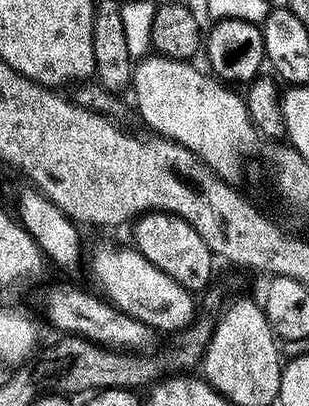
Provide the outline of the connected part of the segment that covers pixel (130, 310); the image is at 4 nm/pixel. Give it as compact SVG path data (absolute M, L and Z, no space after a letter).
M101 243L90 255L88 252L87 263L88 259L89 271L97 282L96 290L123 313L151 325L159 333L180 333L194 322L193 314L197 311L193 304L194 292L167 277L163 269L151 265L151 261L132 246L126 245L120 251L113 243Z

